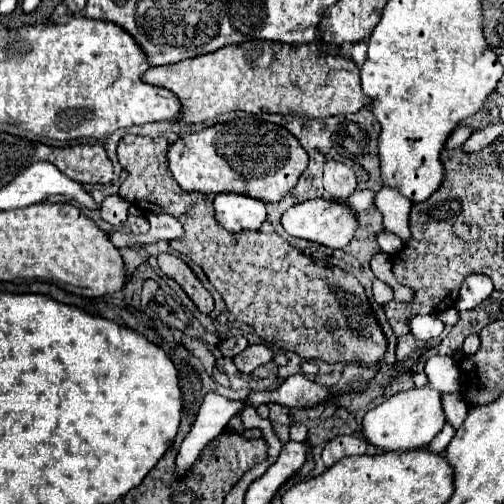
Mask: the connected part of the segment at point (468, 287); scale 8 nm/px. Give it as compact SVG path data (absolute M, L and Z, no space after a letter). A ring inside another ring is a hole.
M476 274L476 276L470 276L466 278L466 282L462 284L462 290L460 290L460 296L458 296L458 302L454 304L456 310L472 310L476 308L480 302L484 302L490 294L492 294L494 286L488 278Z

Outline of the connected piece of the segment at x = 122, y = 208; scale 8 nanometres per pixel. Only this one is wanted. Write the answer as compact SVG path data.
M108 196L104 202L102 202L102 208L100 208L100 216L102 220L110 222L112 226L122 226L128 218L128 202L120 196Z

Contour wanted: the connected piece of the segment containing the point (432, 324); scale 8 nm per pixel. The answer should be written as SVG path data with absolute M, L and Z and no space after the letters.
M412 314L408 318L408 328L416 340L430 340L444 330L444 324L436 314Z

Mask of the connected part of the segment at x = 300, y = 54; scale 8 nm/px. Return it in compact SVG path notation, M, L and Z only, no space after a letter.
M254 40L246 44L234 44L224 46L218 52L204 54L192 60L182 60L178 64L168 66L156 66L148 68L142 74L142 80L154 86L162 86L176 94L180 100L180 124L200 124L206 120L212 120L226 112L244 110L250 114L258 112L270 112L270 114L298 114L304 118L326 118L334 114L348 114L358 112L366 104L370 104L368 96L362 92L360 86L360 70L352 60L344 60L338 52L322 52L322 44L310 42L310 44L280 44L280 42L266 42L266 40Z

